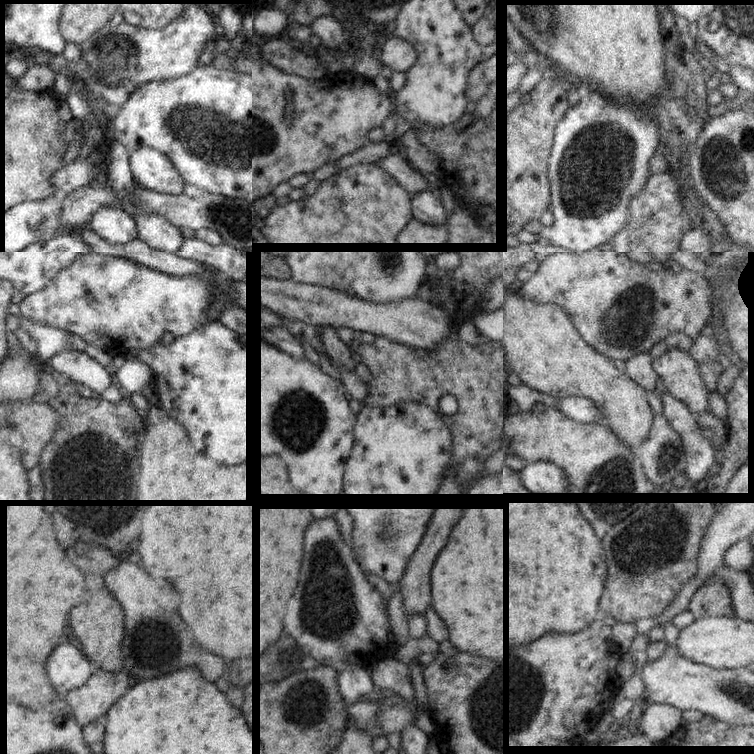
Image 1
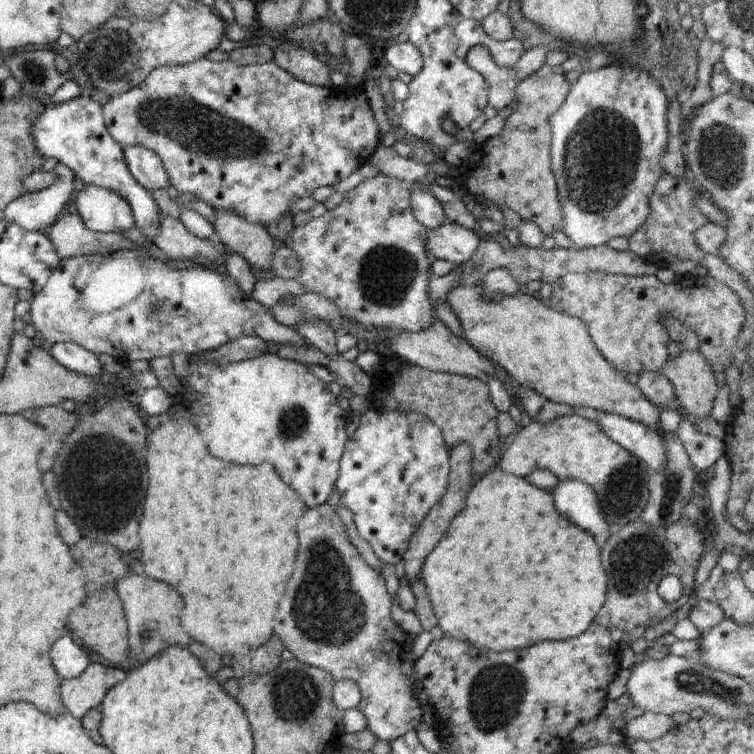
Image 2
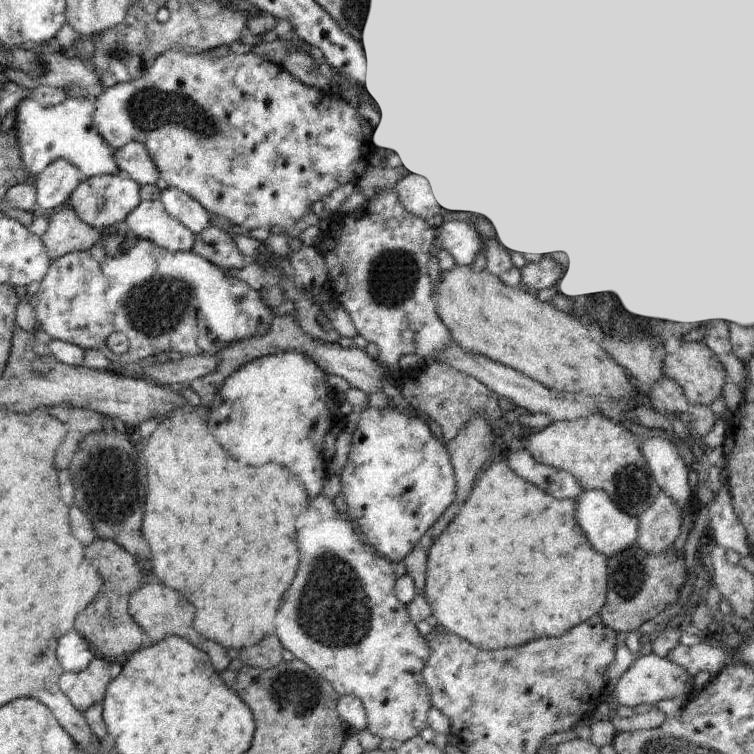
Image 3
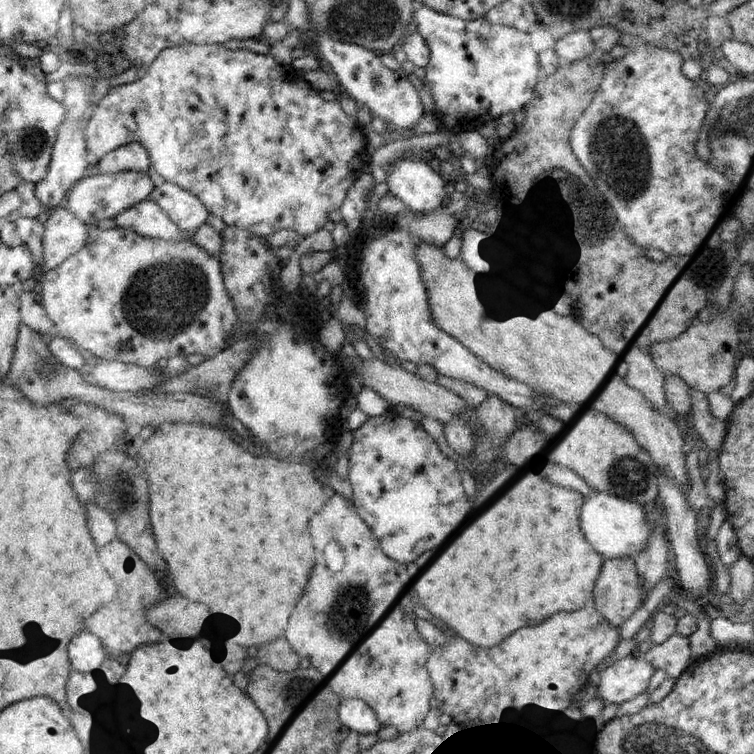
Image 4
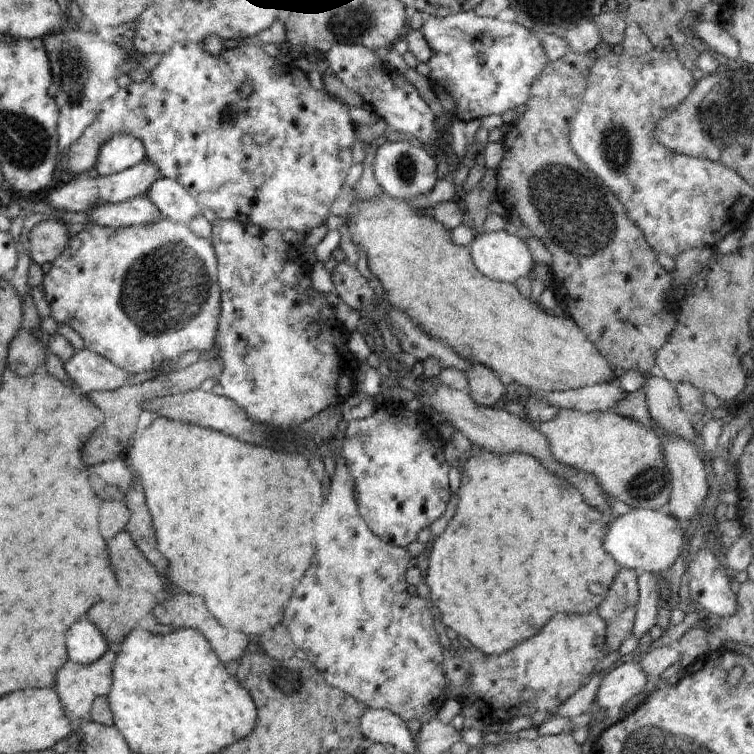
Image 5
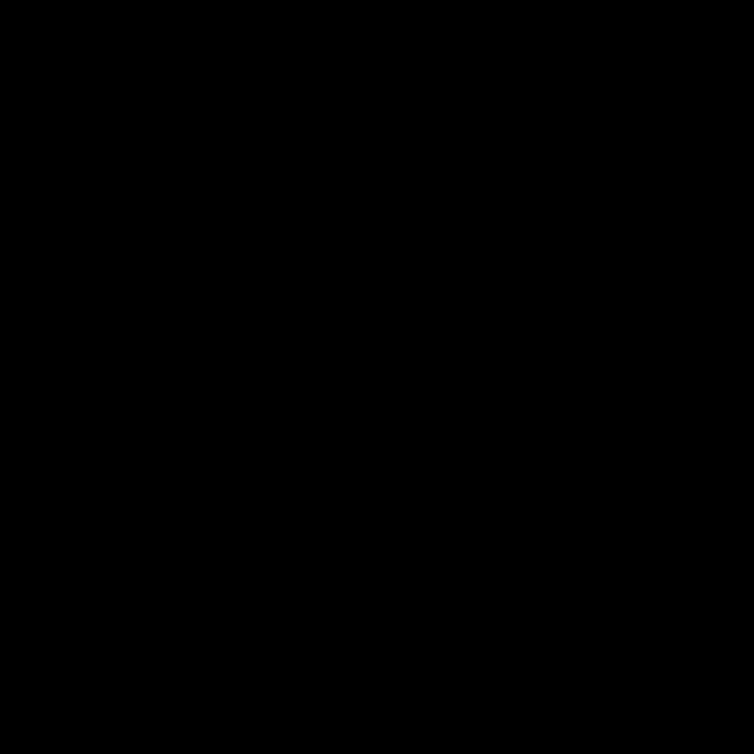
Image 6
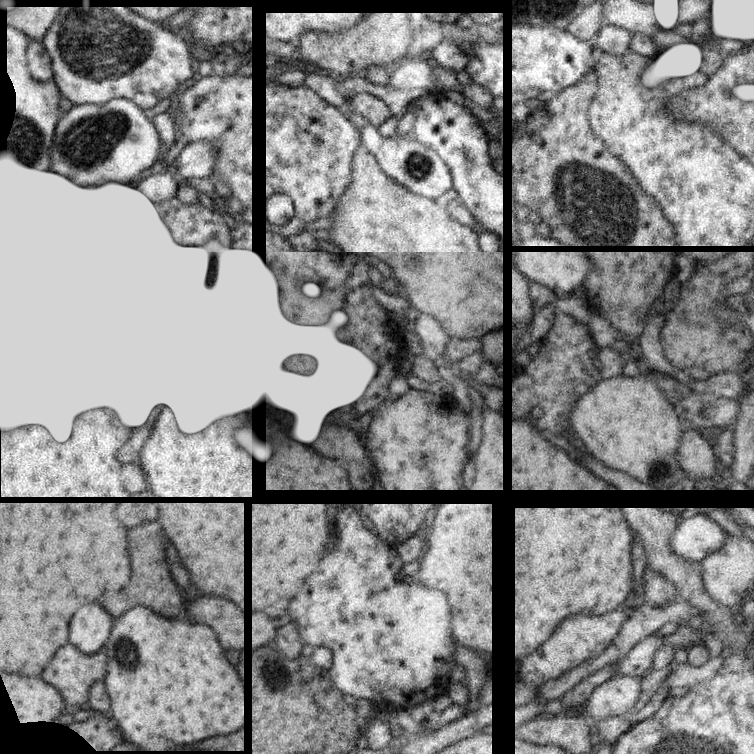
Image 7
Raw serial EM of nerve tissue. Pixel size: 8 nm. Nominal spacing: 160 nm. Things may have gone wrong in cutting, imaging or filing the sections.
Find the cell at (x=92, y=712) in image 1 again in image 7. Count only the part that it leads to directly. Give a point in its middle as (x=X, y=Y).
(x=74, y=673)

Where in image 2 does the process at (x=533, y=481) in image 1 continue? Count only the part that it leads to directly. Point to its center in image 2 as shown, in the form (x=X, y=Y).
(x=578, y=502)

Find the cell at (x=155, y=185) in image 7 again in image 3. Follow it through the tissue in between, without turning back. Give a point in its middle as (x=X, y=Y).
(x=186, y=210)

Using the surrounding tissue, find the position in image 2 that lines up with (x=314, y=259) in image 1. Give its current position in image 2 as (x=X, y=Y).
(x=305, y=268)

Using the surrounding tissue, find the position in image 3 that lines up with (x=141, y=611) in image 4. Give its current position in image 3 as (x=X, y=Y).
(x=135, y=606)

